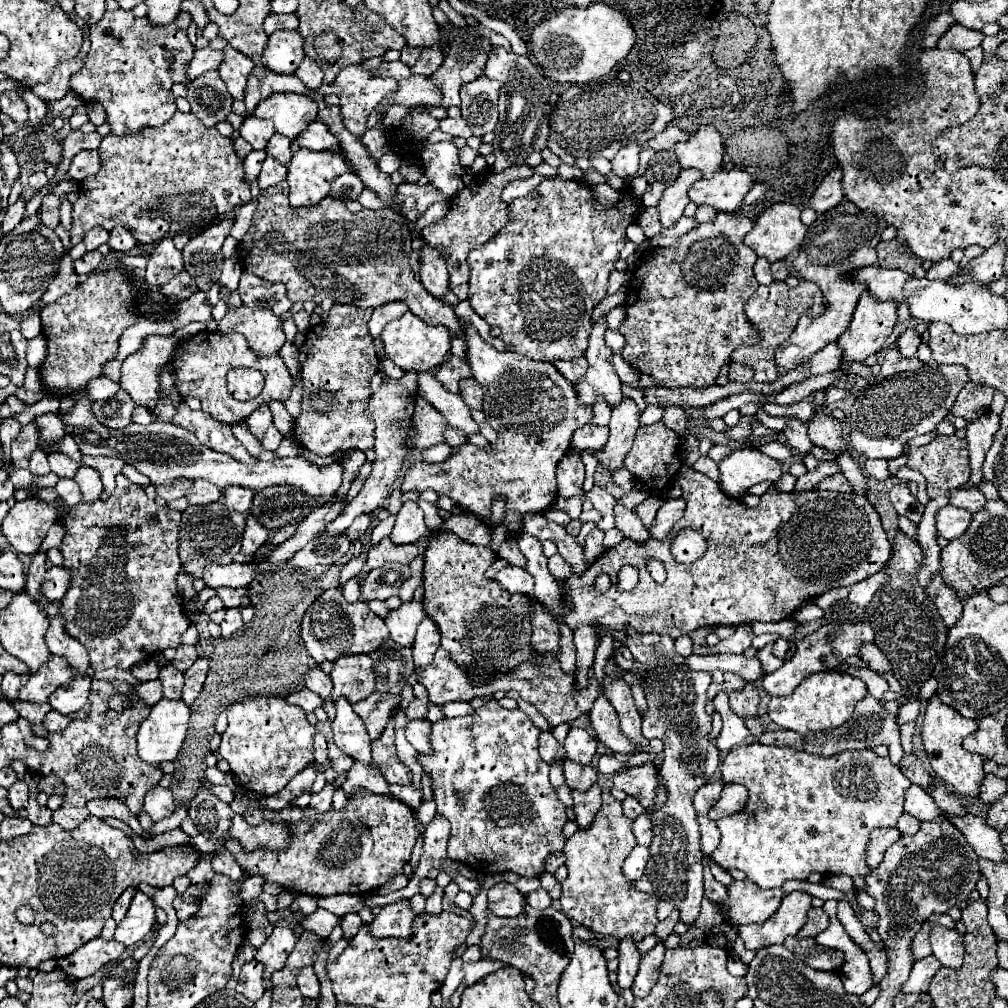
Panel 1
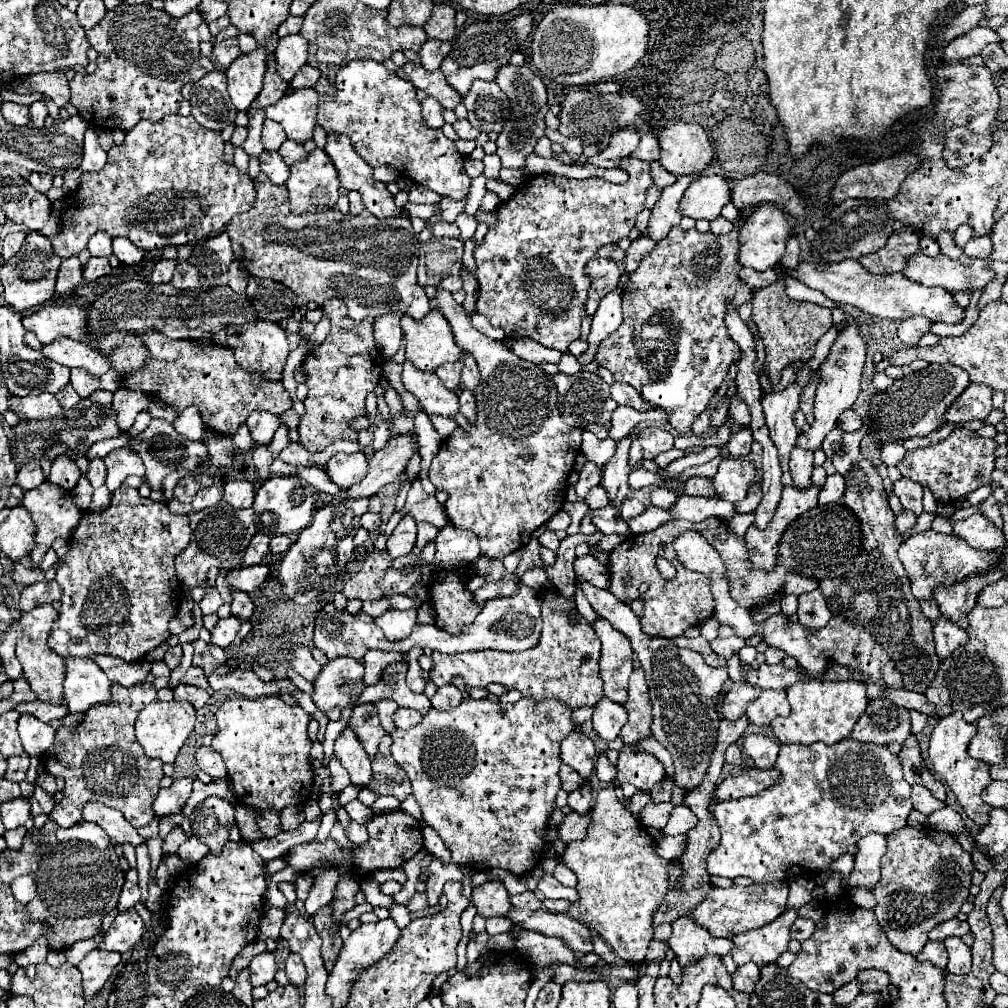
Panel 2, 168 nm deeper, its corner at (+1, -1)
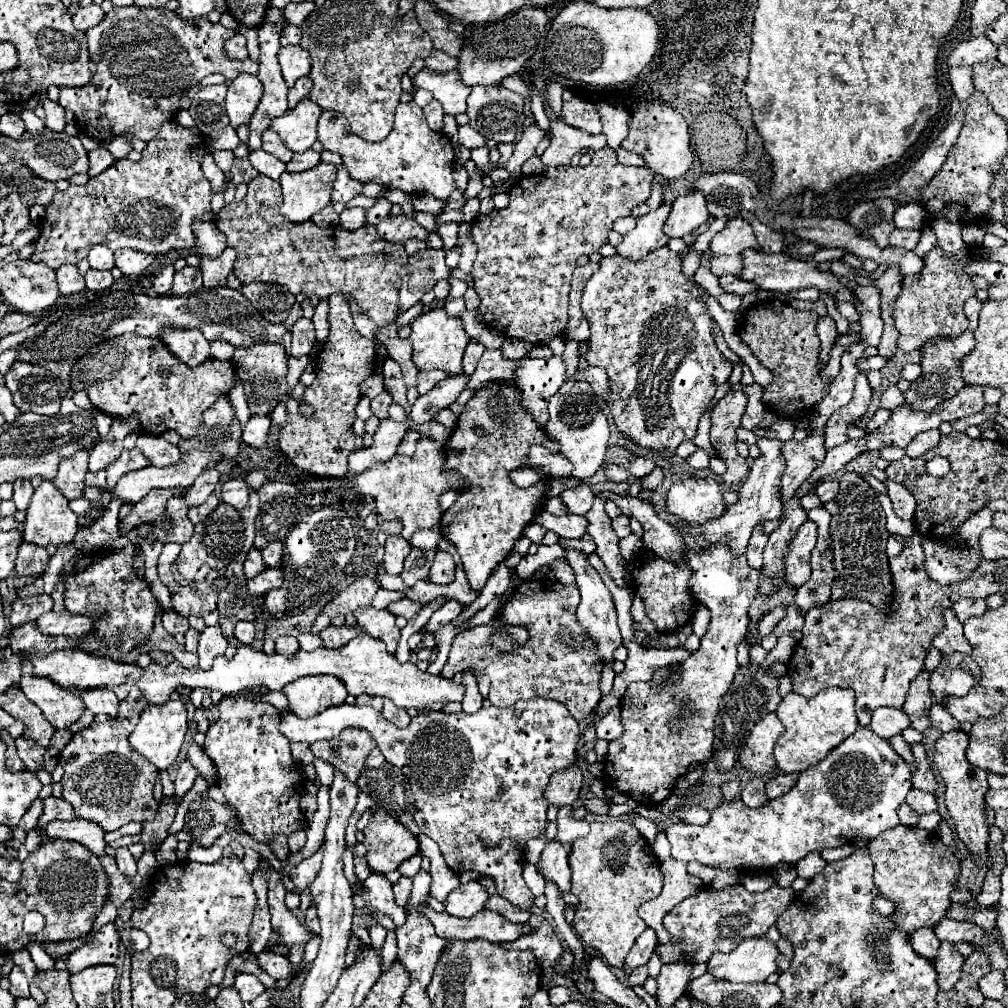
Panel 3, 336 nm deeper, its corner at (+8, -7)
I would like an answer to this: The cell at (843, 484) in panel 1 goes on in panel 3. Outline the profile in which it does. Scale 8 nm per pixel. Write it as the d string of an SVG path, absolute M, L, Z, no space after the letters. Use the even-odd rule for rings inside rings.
M822 481L818 487L816 487L816 495L820 501L832 501L838 493L838 481Z

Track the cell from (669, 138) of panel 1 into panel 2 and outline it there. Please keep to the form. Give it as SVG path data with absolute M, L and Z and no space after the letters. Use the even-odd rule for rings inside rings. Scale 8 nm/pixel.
M647 131L641 135L641 141L637 149L631 153L631 157L641 159L641 161L657 161L659 159L659 141L655 141L655 133Z

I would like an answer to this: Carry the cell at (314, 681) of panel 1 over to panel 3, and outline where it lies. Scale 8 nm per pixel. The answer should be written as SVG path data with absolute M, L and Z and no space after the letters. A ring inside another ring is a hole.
M278 637L276 639L276 653L284 655L284 657L294 657L298 655L300 645L296 641L296 637Z

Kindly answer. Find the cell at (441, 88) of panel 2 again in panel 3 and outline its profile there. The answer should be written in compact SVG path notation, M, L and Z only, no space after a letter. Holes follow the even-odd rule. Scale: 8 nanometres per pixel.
M422 69L416 77L412 77L414 89L426 89L434 95L436 101L442 103L446 115L458 115L466 111L466 97L470 87L464 87L456 79L456 69L452 71L432 71Z

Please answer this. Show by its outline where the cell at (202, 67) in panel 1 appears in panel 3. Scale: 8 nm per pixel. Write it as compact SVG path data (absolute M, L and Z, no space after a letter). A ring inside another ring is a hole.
M238 33L234 35L232 39L228 39L228 43L224 45L224 51L230 59L246 59L248 53L246 53L246 39Z

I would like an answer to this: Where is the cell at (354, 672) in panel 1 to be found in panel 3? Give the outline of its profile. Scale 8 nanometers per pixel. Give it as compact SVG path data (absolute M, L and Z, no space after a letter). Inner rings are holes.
M314 675L288 683L282 689L290 701L290 711L300 719L310 719L328 707L342 705L348 697L344 683L332 675Z

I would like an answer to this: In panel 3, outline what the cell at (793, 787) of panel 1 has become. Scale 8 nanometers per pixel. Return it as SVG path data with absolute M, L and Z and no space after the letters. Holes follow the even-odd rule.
M860 727L838 747L834 747L826 759L810 765L798 775L796 785L778 799L770 799L762 807L748 807L740 799L722 803L712 811L710 823L704 827L690 823L676 823L666 829L668 841L672 845L672 859L676 861L698 861L702 865L720 869L720 871L744 871L744 873L772 873L780 863L796 865L808 853L822 853L828 847L852 845L858 839L874 839L882 831L896 827L898 809L904 803L910 785L910 767L908 763L890 747L886 739L872 735L868 727Z

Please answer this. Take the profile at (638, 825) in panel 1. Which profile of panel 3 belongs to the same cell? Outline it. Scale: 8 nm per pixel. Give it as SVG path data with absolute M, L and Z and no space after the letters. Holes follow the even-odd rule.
M612 707L606 715L602 715L600 719L594 721L594 727L596 727L596 737L598 739L606 739L606 741L612 741L616 737L622 735L622 723L620 723L620 709L618 707Z

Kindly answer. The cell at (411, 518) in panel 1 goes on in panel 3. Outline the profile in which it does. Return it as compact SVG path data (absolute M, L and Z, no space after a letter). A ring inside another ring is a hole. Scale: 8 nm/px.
M390 535L386 539L386 553L384 553L384 567L386 573L390 575L400 575L402 571L402 563L406 559L406 555L410 553L412 545L402 537L402 535Z

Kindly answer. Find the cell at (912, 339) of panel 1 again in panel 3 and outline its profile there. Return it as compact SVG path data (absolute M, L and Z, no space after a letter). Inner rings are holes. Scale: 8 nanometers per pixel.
M968 247L968 253L960 259L944 257L940 249L932 249L924 261L924 275L920 279L904 279L902 291L896 299L894 307L894 321L896 329L900 331L900 337L896 341L898 349L902 351L916 351L920 349L928 339L934 337L958 337L968 329L968 319L964 315L964 301L972 297L978 289L986 289L988 283L984 279L968 277L968 275L956 275L956 271L948 271L948 263L964 263L964 259L978 257L976 247Z

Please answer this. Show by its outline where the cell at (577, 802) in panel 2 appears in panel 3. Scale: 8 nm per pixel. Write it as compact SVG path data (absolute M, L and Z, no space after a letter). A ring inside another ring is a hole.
M564 805L558 811L558 835L556 839L562 843L572 843L578 837L586 837L590 831L590 825L586 819L574 819L574 807Z

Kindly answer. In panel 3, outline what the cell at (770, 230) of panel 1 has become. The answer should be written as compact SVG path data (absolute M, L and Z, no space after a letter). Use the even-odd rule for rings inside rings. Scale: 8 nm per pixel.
M730 219L728 225L712 239L710 251L712 251L712 273L722 275L740 275L742 271L742 259L744 251L754 249L762 251L760 245L756 245L756 237L752 233L752 227L746 219Z

